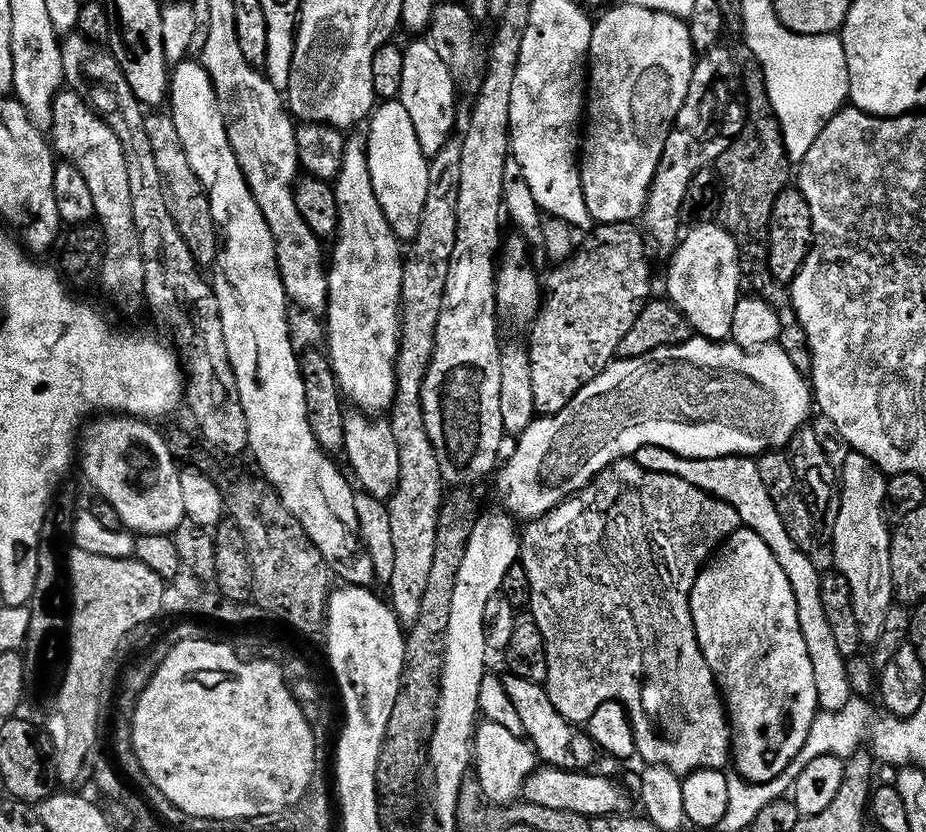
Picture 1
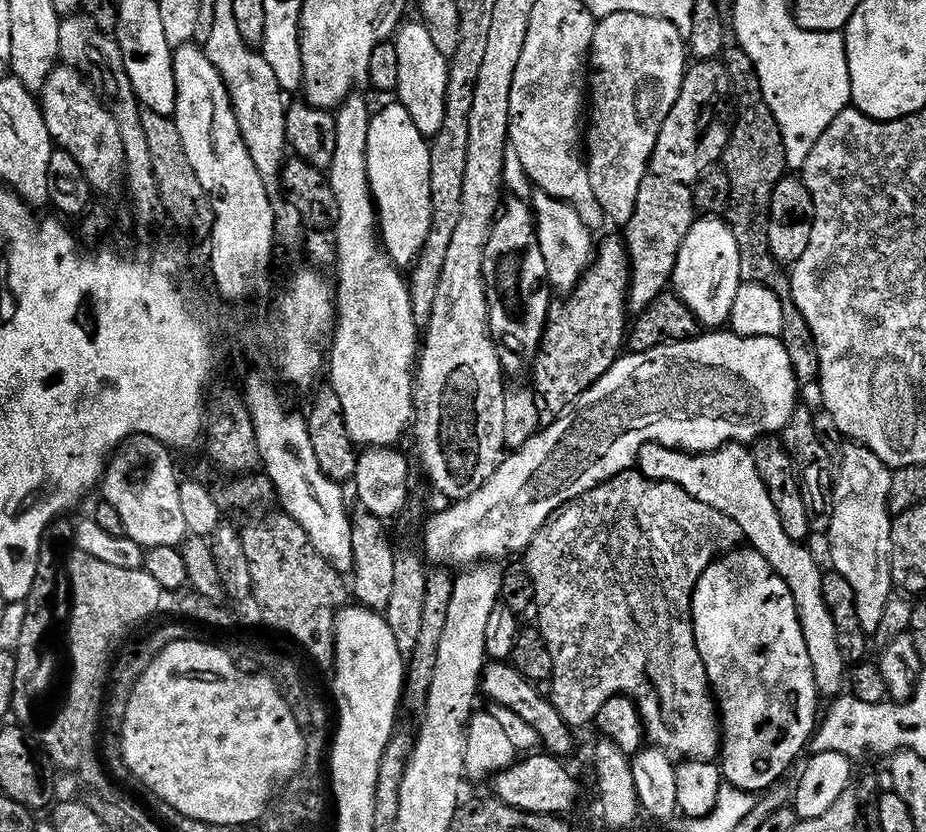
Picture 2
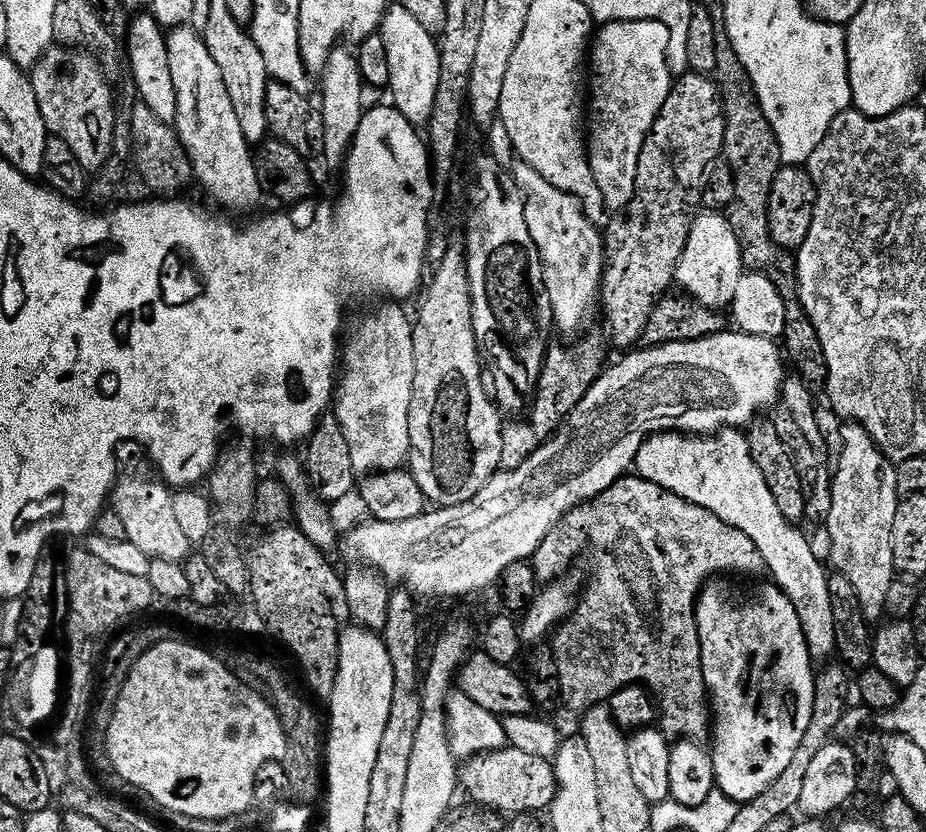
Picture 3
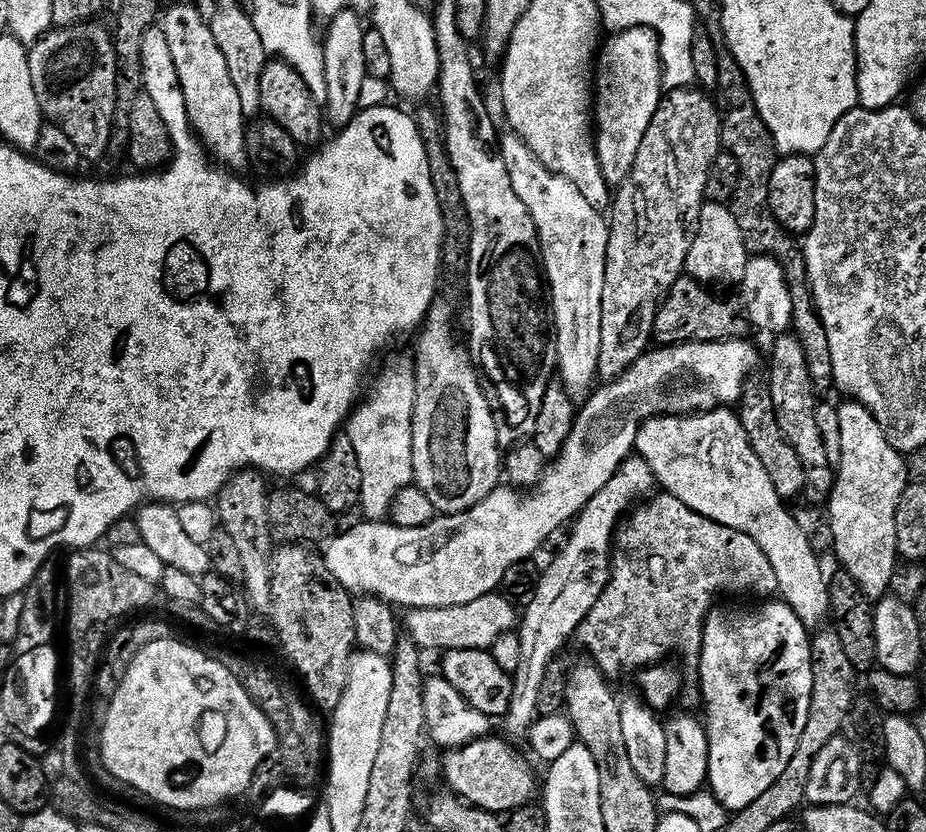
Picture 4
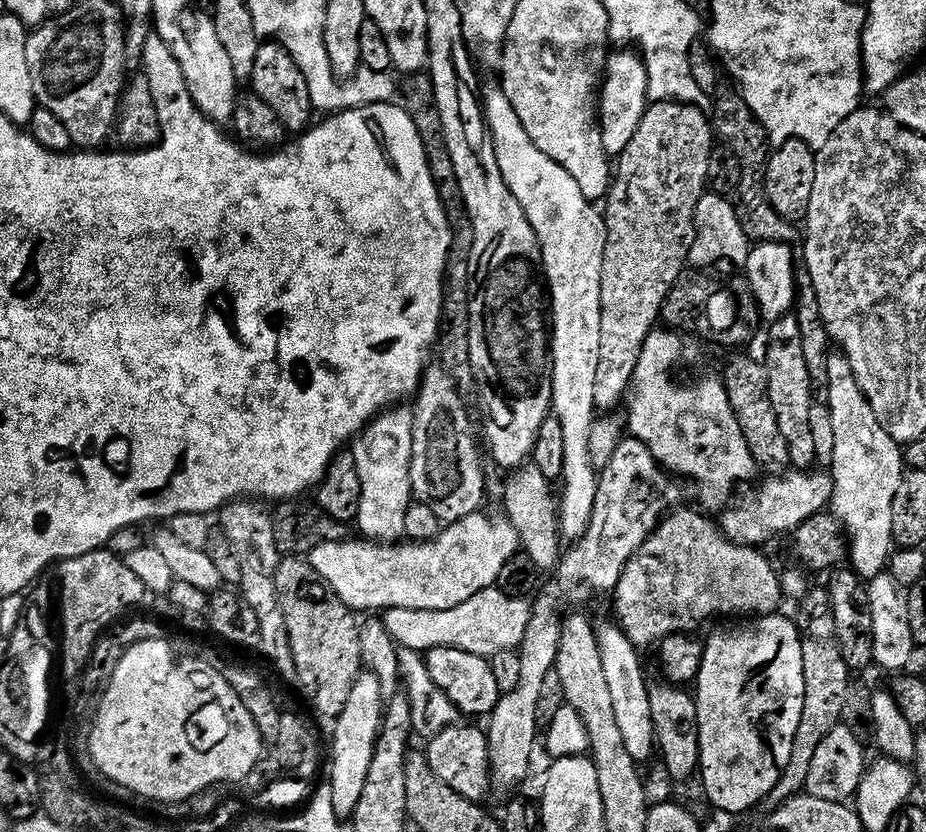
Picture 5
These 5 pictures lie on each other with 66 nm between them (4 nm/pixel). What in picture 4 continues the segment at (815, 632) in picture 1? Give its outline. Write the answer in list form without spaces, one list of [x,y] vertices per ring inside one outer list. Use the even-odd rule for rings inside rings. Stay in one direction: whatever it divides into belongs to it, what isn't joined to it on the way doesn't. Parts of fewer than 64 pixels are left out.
[[[731,407],[714,408],[710,412],[686,416],[653,416],[641,424],[634,452],[648,463],[656,475],[657,485],[667,495],[678,498],[678,502],[702,514],[702,518],[710,518],[722,526],[750,534],[750,538],[762,546],[762,554],[770,558],[770,566],[774,566],[774,574],[778,574],[779,595],[783,603],[788,604],[794,614],[798,614],[805,628],[819,629],[829,619],[830,598],[826,572],[824,576],[824,568],[803,526],[784,509],[787,508],[785,501],[781,500],[778,490],[774,490],[774,482],[770,482],[766,466],[758,462],[758,454],[754,454],[750,438],[746,430],[742,430],[739,415]]]

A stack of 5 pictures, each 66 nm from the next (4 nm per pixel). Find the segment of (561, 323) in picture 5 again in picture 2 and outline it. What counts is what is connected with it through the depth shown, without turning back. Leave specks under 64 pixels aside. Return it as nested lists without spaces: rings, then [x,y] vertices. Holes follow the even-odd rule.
[[[533,191],[530,207],[536,222],[538,246],[542,246],[542,258],[546,258],[549,285],[557,293],[575,293],[577,284],[594,259],[594,233],[584,225],[582,218],[578,218],[578,214],[574,214],[569,204],[550,198],[545,192]]]

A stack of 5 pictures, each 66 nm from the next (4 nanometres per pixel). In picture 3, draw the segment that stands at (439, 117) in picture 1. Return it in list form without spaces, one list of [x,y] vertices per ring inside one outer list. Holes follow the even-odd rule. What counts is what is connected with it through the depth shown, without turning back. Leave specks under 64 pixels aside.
[[[393,6],[389,8],[380,24],[379,36],[386,42],[386,54],[390,54],[391,103],[412,124],[427,125],[438,98],[440,81],[440,46],[437,37],[431,36],[419,24],[418,18],[410,10]]]

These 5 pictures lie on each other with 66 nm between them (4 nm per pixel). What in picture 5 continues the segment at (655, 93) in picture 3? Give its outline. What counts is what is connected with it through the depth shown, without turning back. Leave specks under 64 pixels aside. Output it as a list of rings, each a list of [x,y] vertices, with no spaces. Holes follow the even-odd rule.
[[[632,50],[613,51],[608,57],[606,75],[600,90],[602,146],[610,158],[619,158],[626,146],[630,146],[630,140],[634,138],[634,132],[638,130],[649,103],[648,75],[643,59]]]

